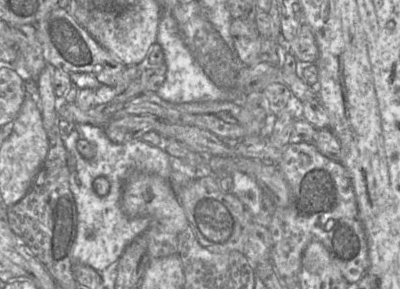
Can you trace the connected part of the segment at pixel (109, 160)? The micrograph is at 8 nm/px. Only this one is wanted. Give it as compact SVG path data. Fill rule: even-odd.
M82 123L82 124L75 124L75 129L66 137L63 137L63 144L64 147L66 149L66 157L67 157L67 165L69 168L69 187L70 187L70 191L73 195L74 201L75 201L75 205L76 205L76 209L77 209L77 231L76 231L76 238L74 241L74 244L72 246L71 249L71 261L72 261L72 268L74 264L85 264L85 265L89 265L92 268L94 268L96 271L102 271L104 269L106 269L109 265L111 265L113 262L119 262L119 259L122 255L122 253L124 252L126 246L131 243L137 236L143 234L150 225L152 225L152 219L149 217L129 217L127 214L124 213L122 206L121 206L121 199L122 199L122 191L123 191L123 187L124 184L126 182L126 180L129 178L129 176L133 173L133 172L144 172L144 173L150 173L150 174L156 174L159 175L165 179L168 180L168 182L170 183L172 189L174 190L174 192L176 193L176 195L178 194L179 189L183 188L189 181L192 181L196 178L199 178L201 176L208 176L208 174L203 174L203 172L201 171L197 171L197 169L195 167L192 167L190 165L188 165L187 163L183 163L181 159L179 158L171 158L169 156L169 154L162 149L159 146L153 146L147 142L144 142L142 139L136 139L136 140L131 140L128 141L126 143L122 143L122 144L116 144L114 142L112 142L108 136L106 135L104 129L102 126L95 126L89 123ZM75 129L78 131L80 138L83 138L85 140L87 140L88 142L91 143L91 145L94 147L94 156L90 159L86 159L84 157L82 157L80 155L80 153L78 152L77 148L76 148L76 143L77 143L77 139L75 139ZM98 177L103 177L107 180L108 184L109 184L109 190L107 192L106 195L104 196L98 196L94 189L93 189L93 182L96 178Z

